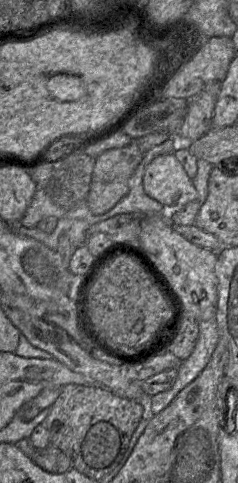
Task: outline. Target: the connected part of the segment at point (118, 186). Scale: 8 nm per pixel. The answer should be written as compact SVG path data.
M132 139L128 146L107 150L96 158L87 196L87 205L94 215L108 212L127 195L129 179L141 162L143 155L135 140Z

